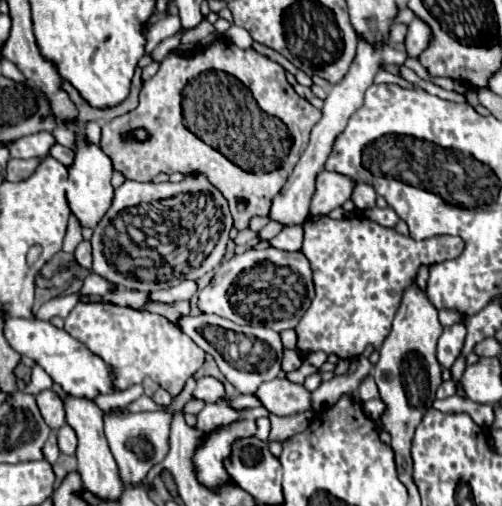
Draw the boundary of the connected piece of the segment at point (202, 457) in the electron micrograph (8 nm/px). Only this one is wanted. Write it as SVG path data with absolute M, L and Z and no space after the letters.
M234 421L226 427L220 427L206 435L204 445L194 455L194 467L198 473L198 481L210 489L216 489L218 485L230 481L224 461L230 457L230 449L234 439L250 437L256 433L254 421Z

